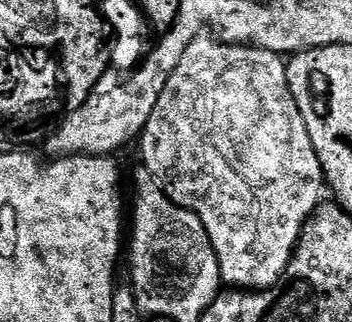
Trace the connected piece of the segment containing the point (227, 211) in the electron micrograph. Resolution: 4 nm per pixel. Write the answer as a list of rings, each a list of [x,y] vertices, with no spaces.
[[[200,36],[192,40],[192,44],[188,44],[184,54],[180,56],[180,62],[176,64],[168,84],[164,84],[164,92],[160,92],[160,100],[156,100],[156,108],[152,108],[152,116],[148,116],[148,124],[142,129],[141,142],[141,165],[158,181],[158,187],[177,206],[191,210],[204,224],[204,232],[208,232],[208,240],[212,244],[218,268],[222,273],[221,281],[227,287],[243,290],[264,290],[267,286],[275,286],[278,277],[284,273],[287,264],[290,263],[303,224],[320,205],[318,193],[324,190],[322,165],[316,156],[316,148],[312,148],[312,136],[308,136],[304,116],[300,116],[300,108],[296,108],[296,100],[288,88],[288,72],[283,55],[273,54],[249,44],[231,44],[214,36]]]

